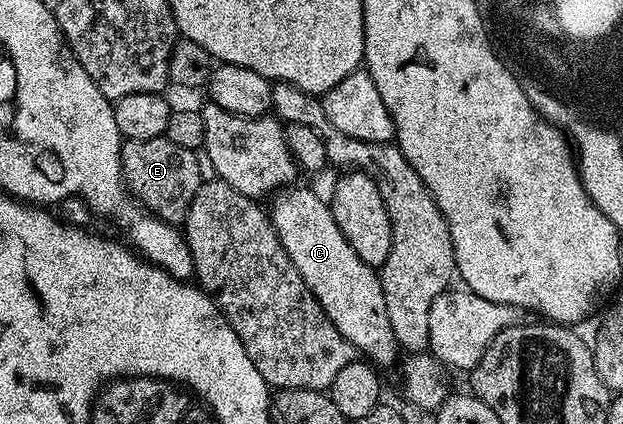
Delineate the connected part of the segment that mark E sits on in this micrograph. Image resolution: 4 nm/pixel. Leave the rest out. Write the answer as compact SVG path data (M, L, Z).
M166 136L124 141L121 168L127 193L150 214L172 224L181 224L187 219L189 204L193 204L193 196L197 196L197 188L204 181L195 151L173 144Z

